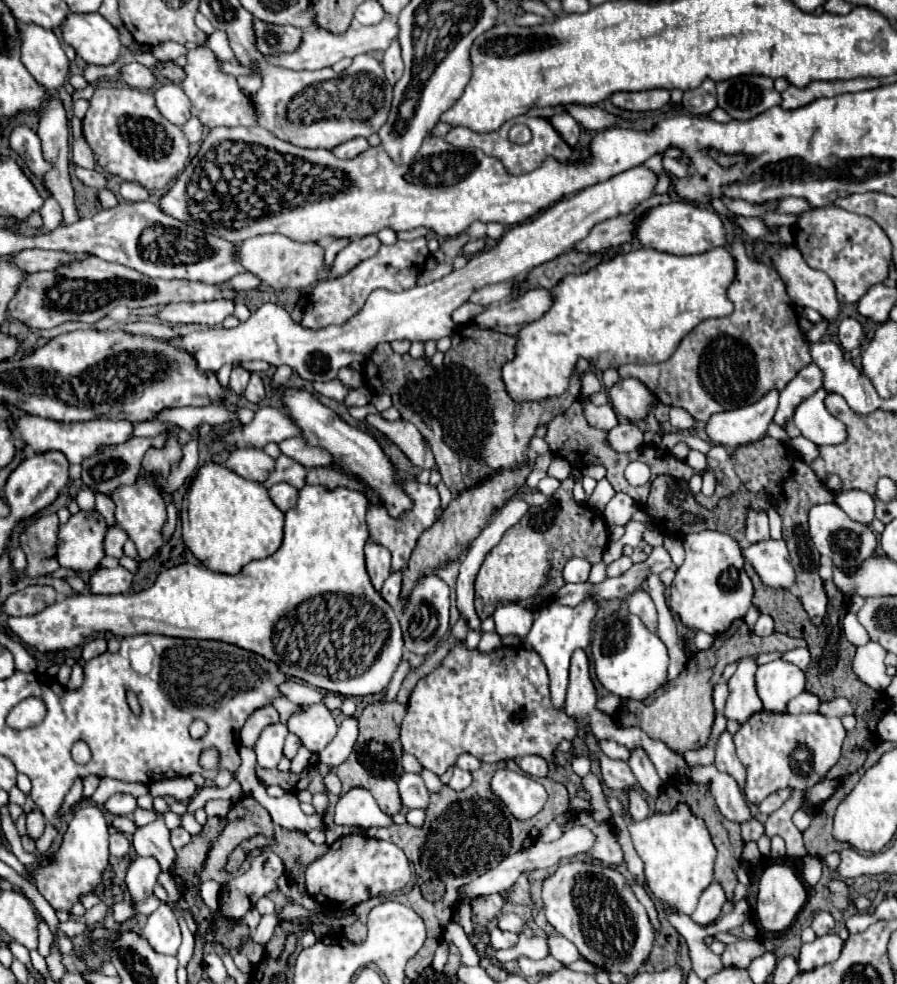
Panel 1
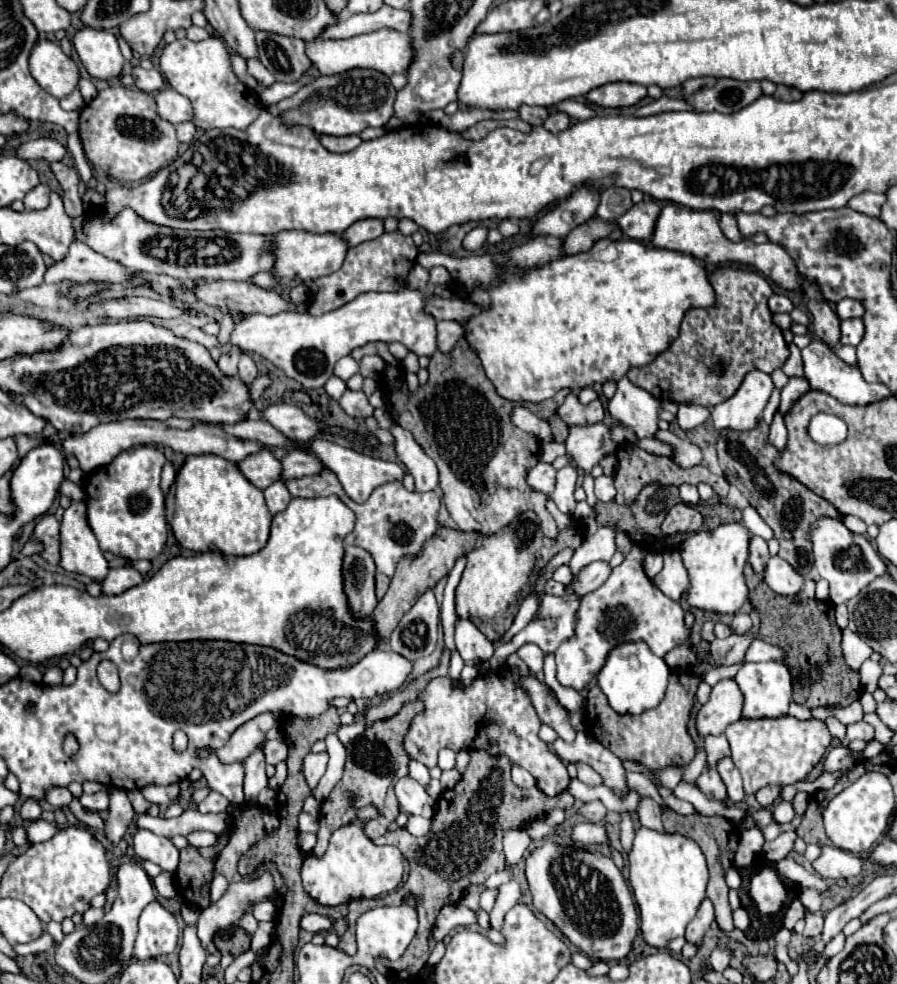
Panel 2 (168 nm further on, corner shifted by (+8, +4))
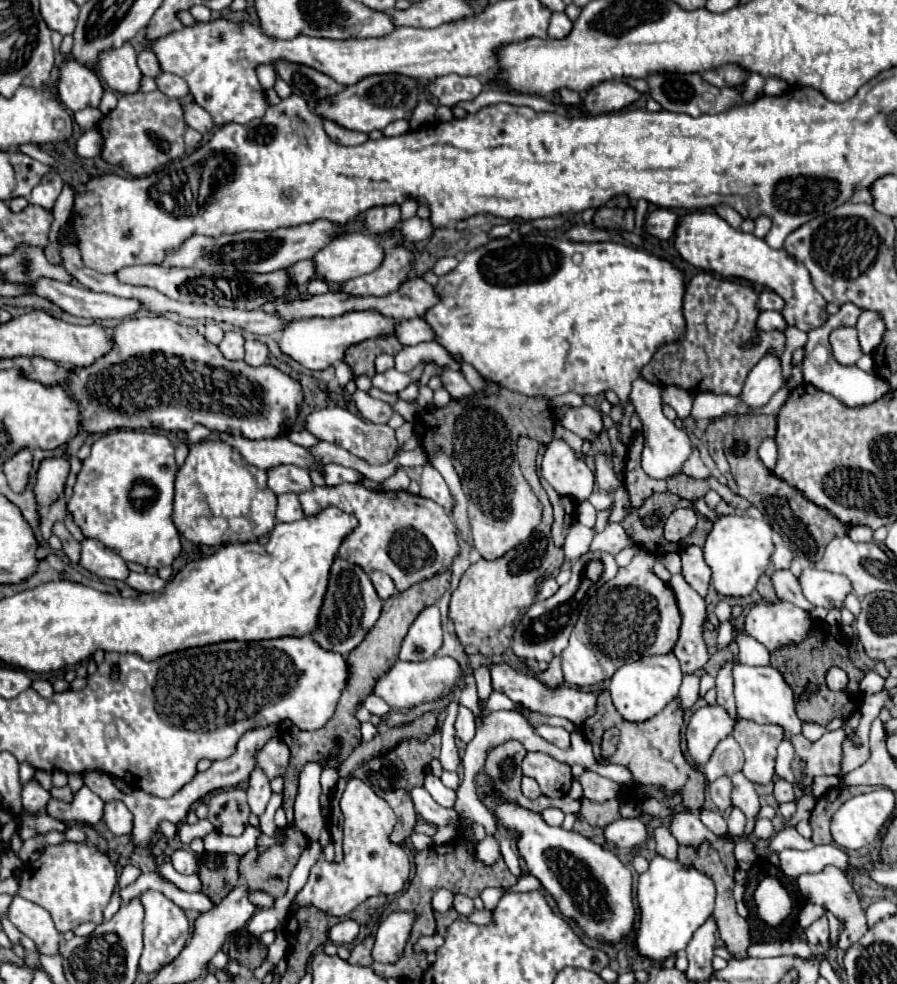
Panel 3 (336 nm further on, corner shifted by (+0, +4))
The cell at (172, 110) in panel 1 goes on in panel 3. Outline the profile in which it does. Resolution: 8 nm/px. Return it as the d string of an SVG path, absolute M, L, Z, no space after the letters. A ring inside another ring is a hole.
M187 103L187 105L183 105L183 113L185 113L185 123L187 123L191 129L195 129L195 131L199 131L199 133L207 133L207 131L213 129L213 119L211 119L211 115L209 115L203 107L199 107L197 103Z

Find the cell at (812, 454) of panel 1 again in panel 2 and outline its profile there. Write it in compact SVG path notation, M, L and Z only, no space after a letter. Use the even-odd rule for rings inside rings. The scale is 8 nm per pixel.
M775 413L771 425L769 425L769 435L767 435L767 443L777 447L777 449L783 449L785 443L787 443L787 429L785 429L785 423L783 423L783 415L781 413Z

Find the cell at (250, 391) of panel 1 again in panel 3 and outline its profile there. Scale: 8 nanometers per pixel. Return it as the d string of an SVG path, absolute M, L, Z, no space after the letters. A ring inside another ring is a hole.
M247 339L245 341L245 363L251 367L259 367L259 365L265 365L267 361L269 361L267 347L255 339Z

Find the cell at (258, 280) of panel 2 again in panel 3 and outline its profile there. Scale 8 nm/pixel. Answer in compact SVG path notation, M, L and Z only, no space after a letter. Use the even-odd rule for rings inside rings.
M299 261L299 263L291 265L287 271L289 271L289 277L291 277L293 285L305 285L315 275L315 269L313 269L311 261Z

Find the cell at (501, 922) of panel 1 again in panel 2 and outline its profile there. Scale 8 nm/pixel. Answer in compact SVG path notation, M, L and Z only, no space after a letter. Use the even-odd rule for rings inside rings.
M461 903L447 905L437 915L437 923L433 927L433 941L443 941L443 937L455 927L461 927L461 925L465 927L465 925L475 925L475 923L477 923L477 917L471 909L463 907Z

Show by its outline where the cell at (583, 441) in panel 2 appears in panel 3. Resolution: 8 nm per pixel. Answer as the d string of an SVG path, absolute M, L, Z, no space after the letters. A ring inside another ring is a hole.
M583 405L583 407L571 407L561 419L559 423L577 433L583 441L589 441L589 443L595 443L595 439L599 437L599 433L603 431L603 419L601 419L601 413L589 405Z

